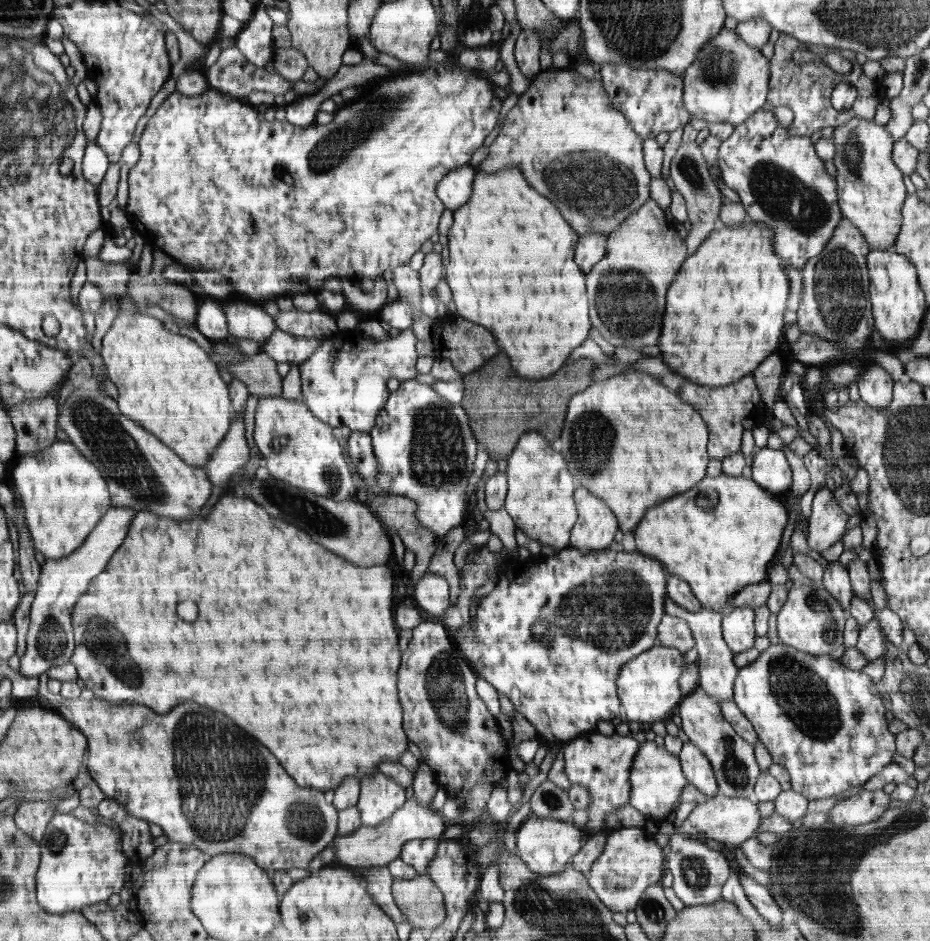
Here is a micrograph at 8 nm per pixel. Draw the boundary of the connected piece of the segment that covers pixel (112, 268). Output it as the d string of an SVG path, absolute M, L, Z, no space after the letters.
M86 257L87 281L99 286L105 298L111 294L129 297L127 294L128 277L132 267L128 263L104 262L100 257Z

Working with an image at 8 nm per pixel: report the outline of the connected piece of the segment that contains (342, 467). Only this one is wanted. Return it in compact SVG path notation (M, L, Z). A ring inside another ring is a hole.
M282 396L260 398L255 410L252 438L266 459L266 468L278 480L283 480L296 488L310 491L316 496L324 496L324 498L340 502L357 494L354 482L350 478L350 472L348 472L348 466L346 466L346 462L342 458L342 446L332 436L332 426L327 421L322 421L319 417L316 417L304 402L284 399Z

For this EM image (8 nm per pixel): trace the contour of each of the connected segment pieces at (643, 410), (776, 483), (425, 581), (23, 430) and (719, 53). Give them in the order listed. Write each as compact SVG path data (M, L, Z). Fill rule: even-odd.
M634 369L634 372L593 383L573 396L556 448L566 457L576 482L584 485L610 508L622 532L633 534L650 506L694 488L706 476L710 459L707 453L708 438L709 429L700 413L690 404L684 404L678 394L670 392L656 378Z
M756 449L751 464L751 479L764 490L786 495L793 483L793 472L782 450Z
M427 570L415 582L414 599L428 614L443 616L450 604L450 584L444 576Z
M58 390L46 399L32 400L20 404L19 407L9 408L8 413L18 432L17 456L33 455L35 452L51 447L51 444L58 440L56 396Z
M723 27L702 45L681 76L684 106L692 118L712 124L740 124L767 102L770 75L770 60L762 55L760 49L746 44L735 30Z

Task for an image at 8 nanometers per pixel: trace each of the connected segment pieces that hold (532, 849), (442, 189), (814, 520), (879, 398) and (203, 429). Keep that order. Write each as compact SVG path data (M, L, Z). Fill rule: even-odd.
M528 816L515 831L516 854L532 873L551 876L565 870L564 866L579 855L582 847L582 832L570 821L559 821L550 817Z
M465 165L443 176L438 186L438 195L443 204L452 210L458 210L468 202L473 189L473 180L477 169Z
M830 485L824 489L819 489L814 495L814 501L811 504L812 514L810 514L810 520L808 520L807 543L812 550L816 550L819 553L830 548L832 544L836 544L842 538L846 523L850 517L836 503L832 489L833 487Z
M865 363L868 368L864 369L860 380L856 383L859 387L861 400L872 408L884 410L892 402L893 380L892 376L881 368L879 364Z
M133 311L117 314L102 339L100 354L108 378L118 388L120 412L143 424L189 465L205 466L231 430L234 404L208 354L192 338L164 330L159 319Z

